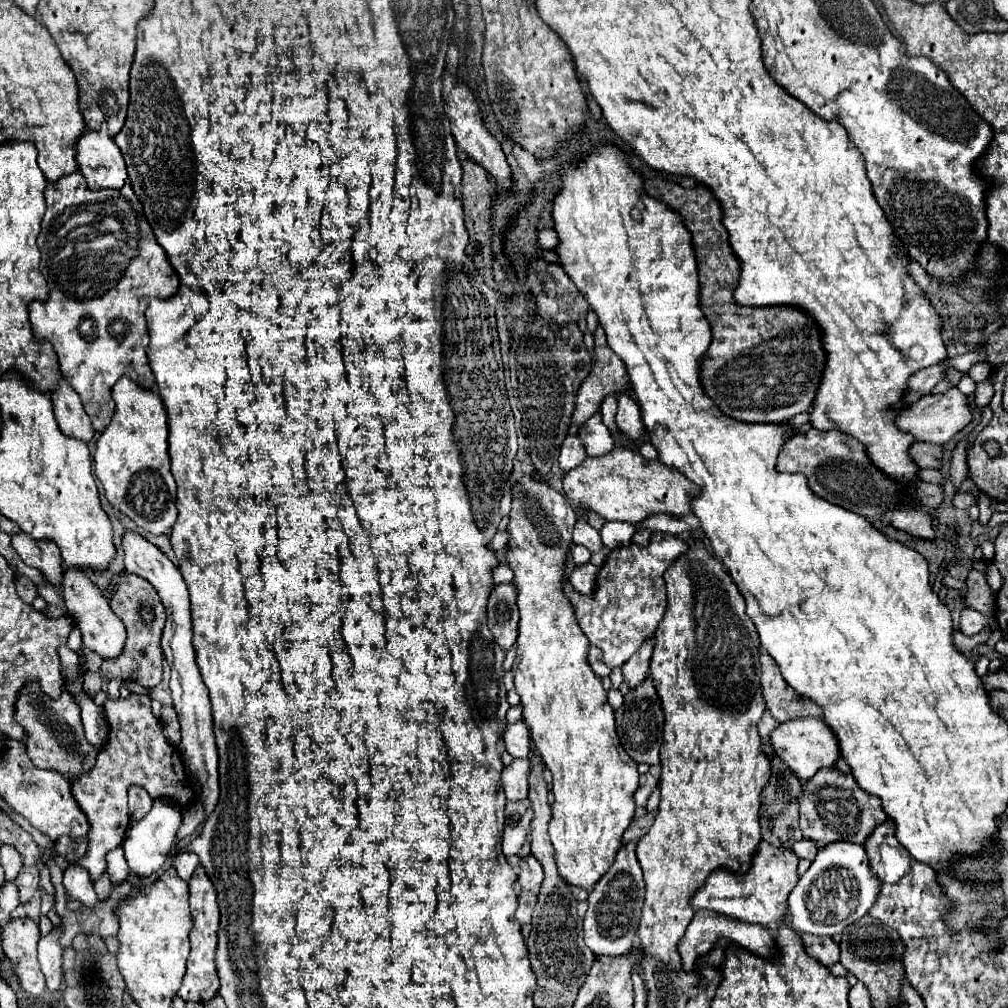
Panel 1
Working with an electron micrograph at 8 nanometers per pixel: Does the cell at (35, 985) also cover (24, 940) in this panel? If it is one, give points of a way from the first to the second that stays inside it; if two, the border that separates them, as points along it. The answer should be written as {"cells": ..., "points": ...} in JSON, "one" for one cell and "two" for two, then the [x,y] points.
{"cells":"one","points":[[32,988],[24,971],[28,958]]}

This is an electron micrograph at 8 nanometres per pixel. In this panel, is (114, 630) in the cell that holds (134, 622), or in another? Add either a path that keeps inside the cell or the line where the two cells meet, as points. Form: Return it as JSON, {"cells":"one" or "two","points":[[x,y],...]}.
{"cells":"two","points":[[102,659],[119,656],[126,642],[125,625],[121,618],[111,610],[108,597]]}

